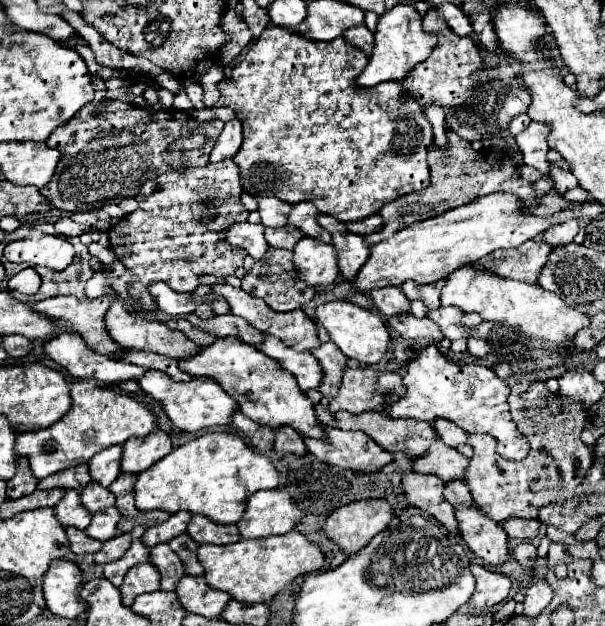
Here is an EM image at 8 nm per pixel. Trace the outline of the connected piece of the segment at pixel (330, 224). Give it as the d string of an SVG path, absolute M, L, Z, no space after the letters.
M318 215L318 223L332 235L332 243L338 249L338 265L340 273L346 279L354 279L358 269L366 263L370 249L366 247L364 239L360 235L354 235L346 229L342 221L338 221L334 215Z

